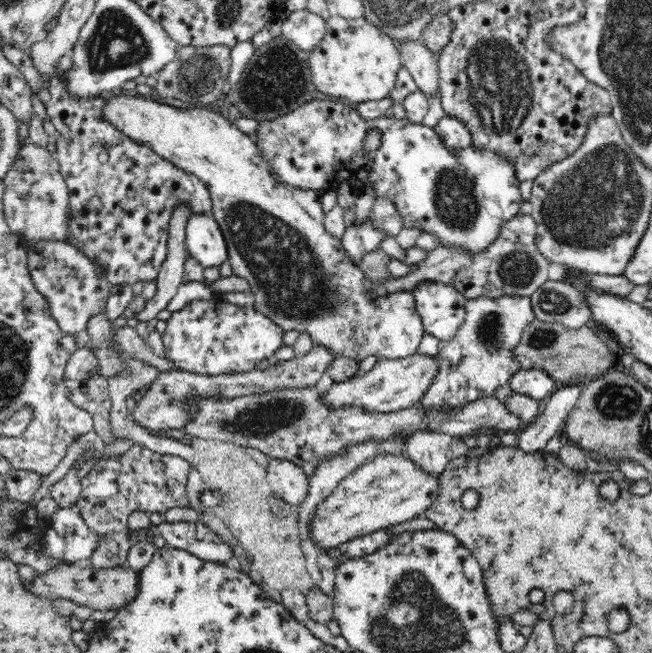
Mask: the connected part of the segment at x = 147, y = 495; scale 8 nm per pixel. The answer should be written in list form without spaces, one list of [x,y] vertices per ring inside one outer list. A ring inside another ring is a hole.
[[[134,444],[124,455],[115,456],[114,459],[102,459],[98,461],[93,469],[81,479],[80,498],[76,504],[76,509],[83,512],[85,523],[97,532],[101,537],[98,546],[94,548],[94,554],[87,561],[88,564],[100,569],[112,567],[122,567],[126,565],[126,556],[130,547],[136,542],[130,537],[128,517],[132,514],[151,514],[152,512],[165,513],[171,508],[188,507],[188,494],[186,484],[188,484],[188,472],[190,463],[179,456],[154,452],[145,446]]]

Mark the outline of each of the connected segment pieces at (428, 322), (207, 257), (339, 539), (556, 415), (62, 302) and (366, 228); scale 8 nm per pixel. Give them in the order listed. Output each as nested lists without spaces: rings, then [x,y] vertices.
[[[442,283],[419,284],[411,294],[424,331],[439,340],[454,338],[465,320],[466,297]]]
[[[192,213],[185,233],[187,252],[204,269],[220,267],[228,260],[228,245],[213,216]]]
[[[401,453],[377,454],[372,460],[365,462],[341,480],[334,492],[316,506],[314,518],[310,520],[312,541],[326,552],[337,551],[337,546],[340,544],[346,544],[352,539],[373,534],[420,516],[435,504],[438,492],[440,492],[439,478],[432,473],[422,471],[422,468],[418,467],[412,459],[405,458]]]
[[[568,385],[554,392],[546,402],[542,414],[536,416],[524,430],[518,430],[518,449],[526,453],[543,451],[546,443],[558,430],[564,428],[564,420],[574,408],[583,392],[583,386]]]
[[[26,241],[30,277],[50,306],[50,315],[58,323],[62,333],[78,335],[86,329],[92,316],[107,312],[107,299],[111,285],[98,276],[95,265],[71,244],[62,241]]]
[[[366,219],[360,224],[352,223],[345,228],[341,241],[349,258],[359,266],[362,256],[378,249],[379,244],[386,236],[372,227],[372,221]]]

